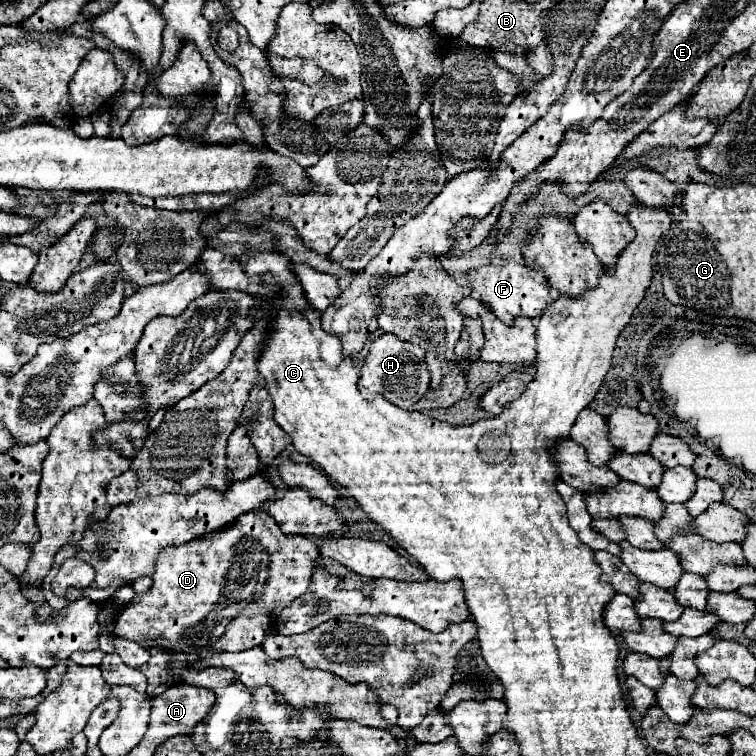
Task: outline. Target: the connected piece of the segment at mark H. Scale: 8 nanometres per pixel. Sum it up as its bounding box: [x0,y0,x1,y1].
[358,333,430,409]

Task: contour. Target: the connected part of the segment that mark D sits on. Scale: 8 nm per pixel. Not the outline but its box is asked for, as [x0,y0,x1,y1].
[114,509,320,657]

